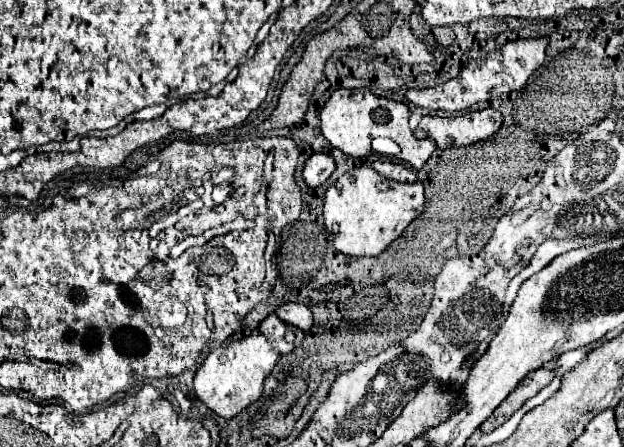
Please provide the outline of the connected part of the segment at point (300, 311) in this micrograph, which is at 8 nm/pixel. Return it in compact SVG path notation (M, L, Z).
M284 303L276 309L276 315L284 321L284 323L290 323L298 329L302 329L304 333L312 327L312 313L306 305L302 303Z

